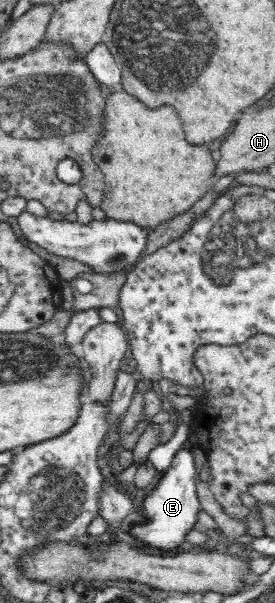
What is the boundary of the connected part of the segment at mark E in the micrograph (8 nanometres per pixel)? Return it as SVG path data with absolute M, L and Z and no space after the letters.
M183 443L174 453L170 467L163 473L157 486L147 495L142 504L141 516L143 521L135 523L131 530L135 532L135 538L145 540L149 546L157 548L177 548L183 540L183 534L193 530L197 522L197 513L200 510L200 502L196 493L197 468L195 468L195 452L191 447L185 447Z

